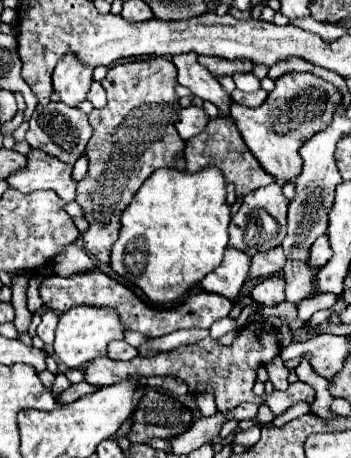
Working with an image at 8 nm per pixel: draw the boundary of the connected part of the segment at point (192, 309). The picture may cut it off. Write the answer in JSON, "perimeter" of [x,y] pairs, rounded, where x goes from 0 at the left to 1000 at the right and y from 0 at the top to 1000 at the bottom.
{"perimeter":[[[276,583],[259,592],[225,592],[214,600],[197,605],[174,605],[174,600],[140,600],[117,614],[111,622],[111,644],[123,653],[123,666],[157,683],[191,683],[202,670],[219,666],[259,666],[259,670],[316,670],[339,683],[356,718],[368,723],[396,723],[413,736],[464,736],[481,731],[493,723],[510,718],[544,718],[544,714],[573,714],[573,718],[595,718],[613,701],[635,697],[652,688],[652,679],[664,675],[658,657],[647,657],[630,644],[613,640],[584,640],[584,635],[550,635],[544,644],[533,644],[533,653],[493,670],[493,675],[453,675],[453,670],[430,670],[419,666],[407,653],[396,653],[368,627],[356,627],[350,618],[305,605],[293,592],[282,592]]]}

